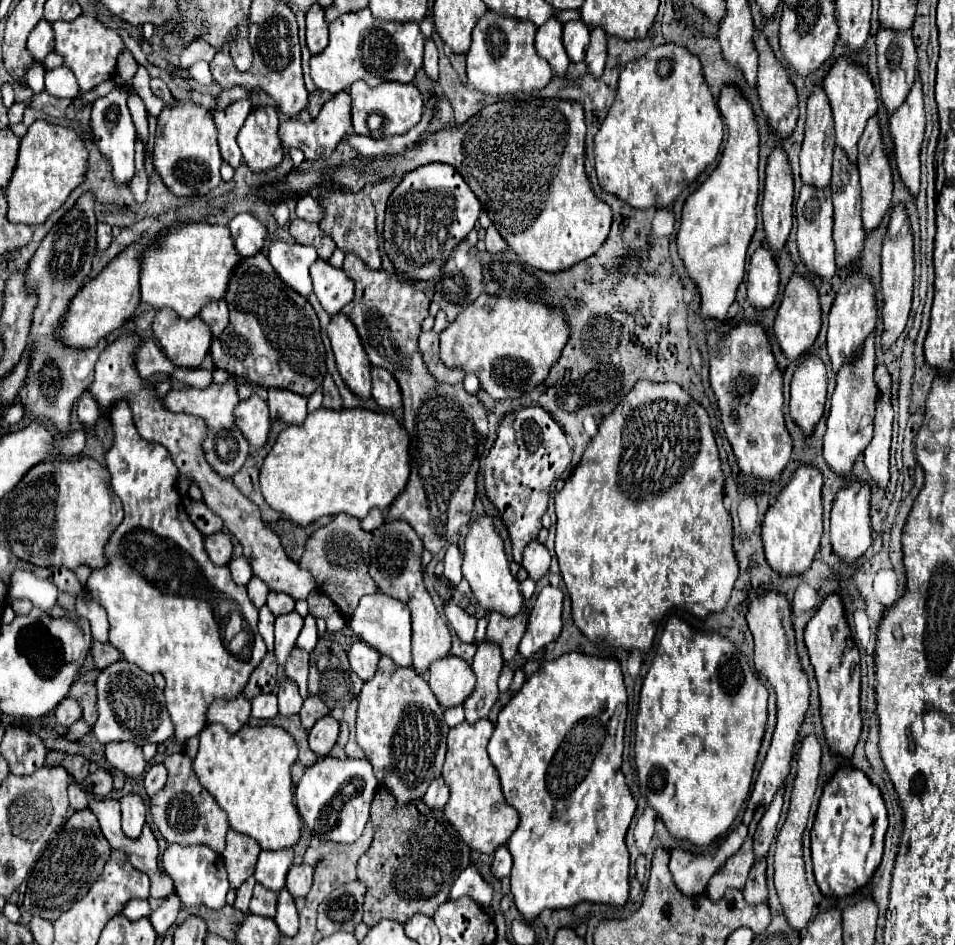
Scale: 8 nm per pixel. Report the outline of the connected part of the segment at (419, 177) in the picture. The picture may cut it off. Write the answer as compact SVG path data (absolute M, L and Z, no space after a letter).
M445 163L417 167L405 173L389 197L385 213L385 251L399 273L411 279L433 279L439 275L453 247L475 227L479 211L481 203L455 167Z

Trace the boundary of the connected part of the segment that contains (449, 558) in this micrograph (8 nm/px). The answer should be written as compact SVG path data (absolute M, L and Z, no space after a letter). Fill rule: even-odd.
M449 545L447 553L445 553L445 579L449 583L459 585L459 581L463 579L461 575L461 551L457 549L457 545Z

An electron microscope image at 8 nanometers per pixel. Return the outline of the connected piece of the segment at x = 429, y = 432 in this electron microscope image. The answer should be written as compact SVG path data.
M353 253L345 257L343 271L355 283L355 297L351 303L347 303L341 309L341 313L355 323L369 361L373 365L389 369L389 373L393 373L393 377L397 379L403 395L403 411L405 411L403 427L411 437L411 477L405 491L387 509L385 519L407 521L423 539L425 549L437 555L453 535L461 533L469 525L473 501L475 501L479 461L485 451L485 439L487 439L487 411L477 395L471 395L465 391L463 383L457 383L457 385L435 383L435 377L427 371L427 367L423 367L423 357L419 355L417 339L421 333L421 323L429 315L429 303L431 303L423 291L415 289L413 283L401 279L395 273L371 271Z

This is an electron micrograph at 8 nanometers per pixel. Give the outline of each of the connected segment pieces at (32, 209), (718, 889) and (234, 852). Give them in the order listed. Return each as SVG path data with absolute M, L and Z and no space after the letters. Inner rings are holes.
M45 121L33 123L27 135L21 139L17 167L5 191L9 201L9 221L25 225L45 223L45 219L65 203L69 193L85 181L87 159L89 151L75 129Z
M749 835L743 841L741 849L731 859L727 859L727 863L723 865L723 871L717 871L711 877L711 883L707 885L707 895L713 901L719 901L727 889L731 889L731 887L743 889L753 861L755 861L755 855L753 855L753 837Z
M229 829L227 847L223 851L223 861L227 867L231 889L239 889L241 883L253 875L259 851L261 847L255 839Z

